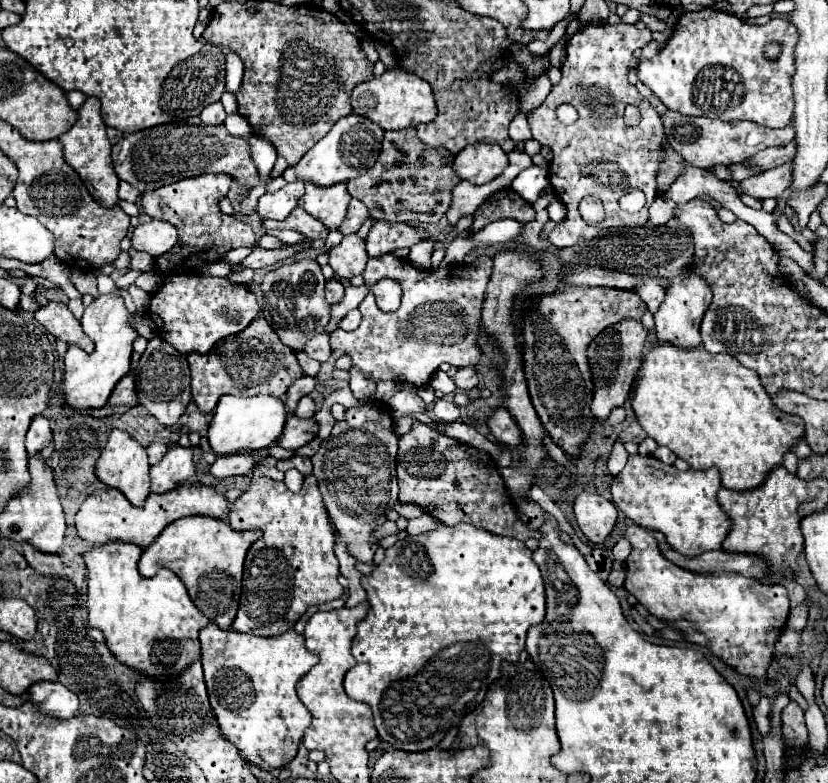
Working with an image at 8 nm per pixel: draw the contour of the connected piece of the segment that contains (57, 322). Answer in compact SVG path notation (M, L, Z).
M49 301L45 307L39 307L35 311L35 319L57 339L63 339L67 343L79 345L87 353L93 351L95 343L83 333L81 323L75 319L67 303L61 301Z

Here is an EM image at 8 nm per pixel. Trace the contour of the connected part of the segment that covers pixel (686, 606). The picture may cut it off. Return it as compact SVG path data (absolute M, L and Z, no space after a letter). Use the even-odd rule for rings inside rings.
M631 525L625 531L631 543L631 555L625 561L627 577L625 589L651 611L651 615L677 623L687 641L707 647L713 655L723 659L741 675L765 679L769 669L769 655L777 635L781 635L789 615L789 593L783 585L767 585L737 573L693 573L677 567L659 551L653 531L641 525Z

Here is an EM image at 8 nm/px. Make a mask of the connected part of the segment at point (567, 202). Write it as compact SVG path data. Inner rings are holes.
M601 23L601 25L585 25L581 31L577 31L569 43L567 43L567 59L561 65L561 73L563 79L561 83L553 85L551 93L547 95L547 99L535 107L529 113L529 127L533 131L533 139L537 139L539 143L547 145L553 153L553 161L549 165L549 175L551 175L551 185L555 189L555 195L563 201L563 205L567 207L567 217L557 223L549 235L547 241L555 247L569 247L569 245L577 245L577 243L585 243L597 237L599 229L605 227L623 227L623 225L645 225L647 223L647 209L655 199L655 177L657 177L657 165L663 159L661 151L663 151L663 125L661 125L661 117L659 113L653 109L653 105L641 97L641 93L637 91L635 85L629 83L627 73L631 67L631 61L635 59L637 51L641 51L647 43L651 41L651 31L643 29L639 31L635 25L627 25L627 23ZM561 103L571 103L577 113L579 113L579 121L573 125L563 125L555 119L555 107ZM625 105L637 105L641 111L641 123L635 127L627 127L623 123L623 111ZM629 189L641 189L647 197L645 207L639 213L627 213L621 211L617 201L623 193L627 193ZM585 197L597 197L603 201L607 219L599 225L599 227L589 227L585 225L585 221L581 219L577 207L579 201Z

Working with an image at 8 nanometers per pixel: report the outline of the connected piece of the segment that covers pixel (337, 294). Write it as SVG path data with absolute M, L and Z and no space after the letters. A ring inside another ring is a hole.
M329 279L325 285L327 303L337 303L343 299L343 283L339 279Z

